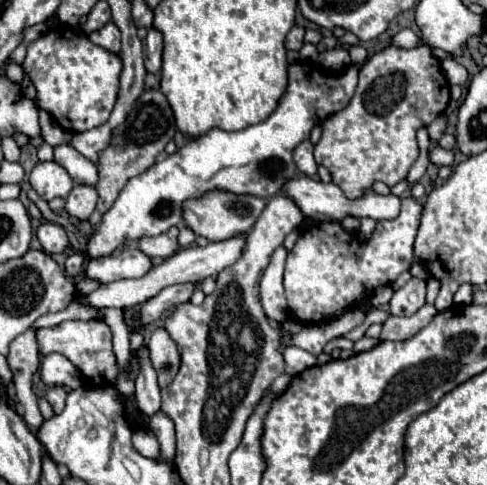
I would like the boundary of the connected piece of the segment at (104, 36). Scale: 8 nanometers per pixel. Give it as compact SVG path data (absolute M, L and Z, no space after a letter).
M107 23L101 29L93 31L89 39L95 45L99 45L99 47L103 47L107 51L113 51L113 53L119 53L121 51L121 33L119 33L117 25L113 25L113 23Z

